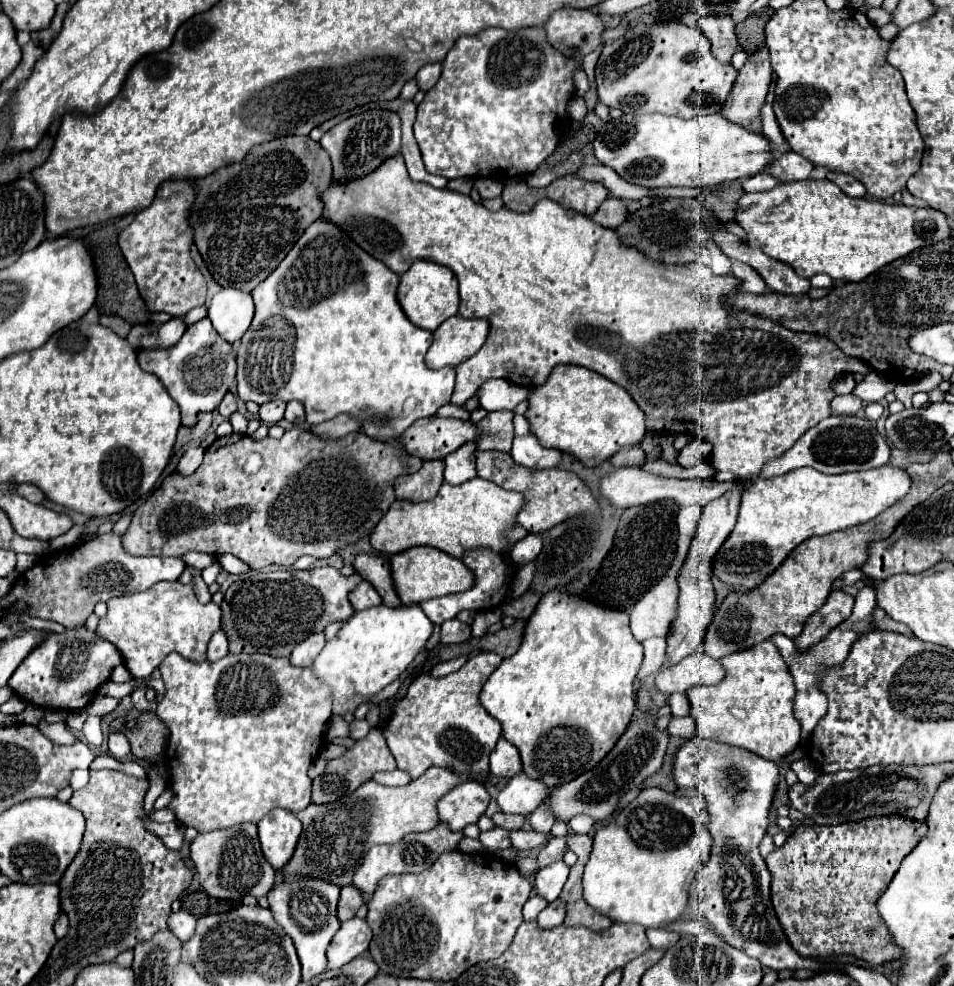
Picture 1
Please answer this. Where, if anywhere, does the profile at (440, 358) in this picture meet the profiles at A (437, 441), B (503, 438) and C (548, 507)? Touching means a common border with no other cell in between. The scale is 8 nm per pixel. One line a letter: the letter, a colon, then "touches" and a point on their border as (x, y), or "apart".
A: apart
B: apart
C: apart

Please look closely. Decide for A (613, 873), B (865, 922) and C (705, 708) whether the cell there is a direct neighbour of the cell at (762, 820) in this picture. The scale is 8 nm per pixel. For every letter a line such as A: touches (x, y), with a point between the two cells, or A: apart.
A: touches (710, 848)
B: touches (775, 911)
C: touches (738, 746)

